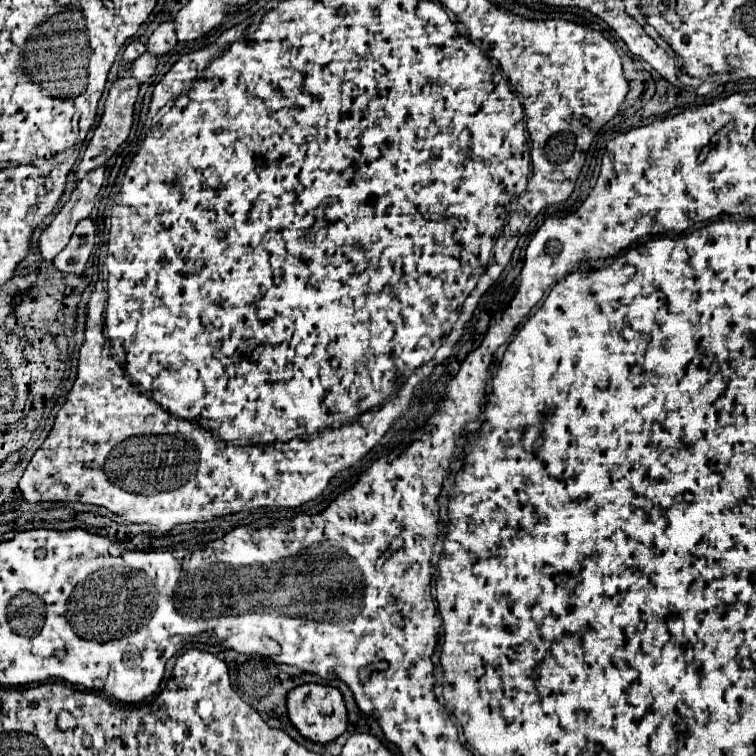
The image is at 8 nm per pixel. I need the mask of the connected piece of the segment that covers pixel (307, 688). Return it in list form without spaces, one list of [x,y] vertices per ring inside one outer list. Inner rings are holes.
[[[301,684],[293,688],[287,694],[287,714],[291,724],[305,736],[307,740],[327,744],[333,742],[337,736],[341,736],[347,730],[347,710],[343,696],[333,686],[321,686],[321,684]]]

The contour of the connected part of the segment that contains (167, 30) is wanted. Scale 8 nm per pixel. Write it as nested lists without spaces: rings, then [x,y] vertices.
[[[163,22],[163,24],[159,24],[159,28],[149,36],[149,40],[147,40],[147,50],[149,50],[153,56],[163,56],[163,54],[169,52],[175,44],[177,44],[177,38],[175,38],[175,26],[173,26],[173,22]]]

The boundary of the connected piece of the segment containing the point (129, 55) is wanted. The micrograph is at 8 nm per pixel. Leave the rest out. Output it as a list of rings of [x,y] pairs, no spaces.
[[[133,40],[133,42],[129,42],[129,44],[125,46],[123,60],[125,60],[125,62],[131,62],[131,60],[139,58],[143,52],[145,52],[145,46],[143,46],[139,40]]]

